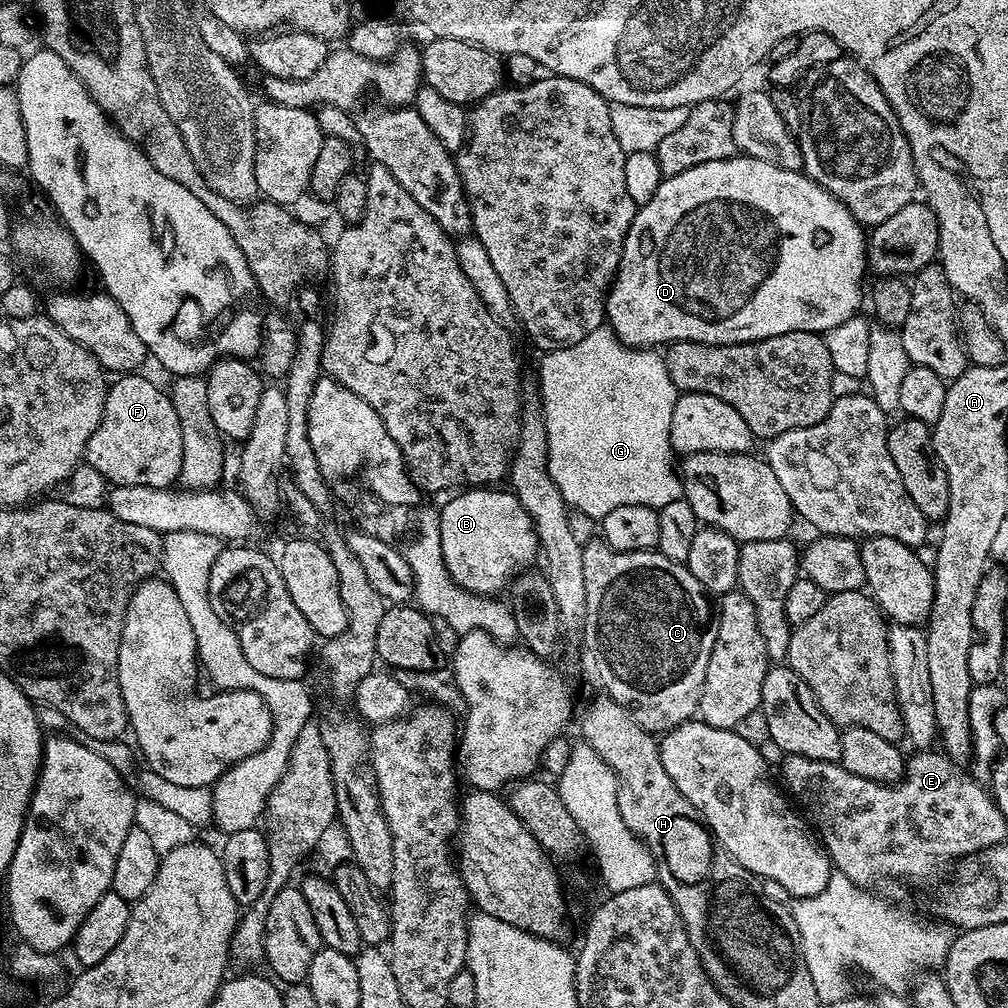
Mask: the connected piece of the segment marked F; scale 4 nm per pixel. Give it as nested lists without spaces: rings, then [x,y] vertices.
[[[120,374],[107,385],[102,418],[86,442],[84,460],[112,486],[170,488],[179,481],[182,470],[182,426],[171,395],[140,375]]]

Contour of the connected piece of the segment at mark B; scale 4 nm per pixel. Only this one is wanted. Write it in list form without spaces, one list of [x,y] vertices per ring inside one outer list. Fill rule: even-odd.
[[[492,486],[460,490],[449,495],[444,508],[439,509],[444,565],[455,584],[467,592],[496,594],[538,556],[536,528],[530,514],[526,514],[515,492],[496,491],[500,490]]]

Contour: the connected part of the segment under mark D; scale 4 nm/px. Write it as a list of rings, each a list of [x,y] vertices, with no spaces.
[[[737,154],[719,160],[718,162],[702,162],[698,166],[690,166],[690,170],[682,170],[682,174],[674,174],[673,176],[665,176],[664,181],[658,186],[658,190],[654,194],[654,198],[650,198],[650,202],[639,205],[636,209],[636,217],[630,226],[630,230],[626,234],[626,242],[622,250],[622,258],[620,259],[620,268],[616,271],[616,279],[612,281],[612,287],[608,289],[608,298],[606,301],[606,324],[612,329],[614,335],[620,339],[623,344],[629,348],[650,348],[655,349],[656,344],[667,346],[677,344],[678,342],[698,342],[699,344],[753,344],[756,340],[765,340],[766,338],[774,338],[781,336],[787,332],[815,332],[817,334],[826,334],[830,330],[834,330],[838,326],[842,326],[842,322],[846,322],[851,316],[857,315],[860,304],[860,283],[864,280],[864,272],[866,273],[866,232],[857,220],[850,214],[850,210],[840,200],[833,198],[831,194],[818,182],[814,182],[809,176],[804,175],[803,171],[795,172],[794,170],[786,170],[774,166],[770,162],[762,162],[758,158],[750,158],[743,154]]]

